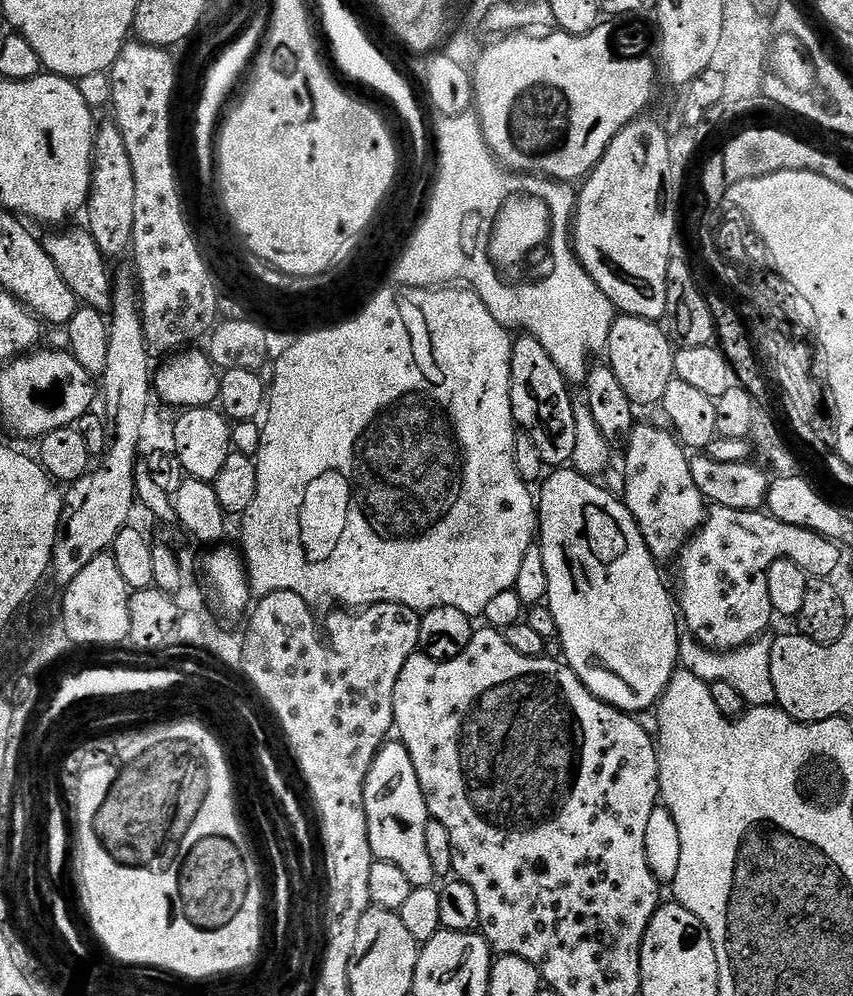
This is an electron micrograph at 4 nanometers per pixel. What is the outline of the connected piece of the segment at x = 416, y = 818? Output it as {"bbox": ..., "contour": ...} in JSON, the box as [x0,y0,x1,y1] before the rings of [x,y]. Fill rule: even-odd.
{"bbox":[364,739,438,888],"contour":[[[389,739],[380,747],[364,787],[364,805],[373,857],[386,862],[394,862],[394,866],[398,866],[406,874],[406,878],[410,878],[413,888],[433,887],[438,878],[434,874],[434,862],[430,862],[430,850],[426,850],[426,826],[430,819],[428,803],[422,786],[418,782],[418,770],[414,770],[410,750],[399,739]]]}

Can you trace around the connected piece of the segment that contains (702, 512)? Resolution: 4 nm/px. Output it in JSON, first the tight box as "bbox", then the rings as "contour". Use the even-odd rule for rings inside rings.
{"bbox":[622,423,710,562],"contour":[[[637,423],[635,432],[626,443],[628,457],[625,458],[625,466],[623,465],[622,468],[624,473],[623,502],[630,510],[630,514],[634,514],[642,530],[642,538],[646,538],[646,546],[660,562],[675,561],[679,557],[688,541],[700,531],[704,518],[710,511],[702,490],[698,490],[698,482],[694,482],[689,453],[679,439],[667,427],[664,428],[659,428],[656,424]]]}

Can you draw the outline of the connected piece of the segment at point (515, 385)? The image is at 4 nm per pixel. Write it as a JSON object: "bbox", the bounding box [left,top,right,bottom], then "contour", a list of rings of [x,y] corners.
{"bbox":[512,334,577,466],"contour":[[[520,334],[512,345],[512,413],[517,425],[530,438],[542,453],[545,465],[564,466],[572,459],[577,441],[575,426],[575,403],[570,382],[558,370],[554,358],[546,352],[546,346],[535,336]]]}

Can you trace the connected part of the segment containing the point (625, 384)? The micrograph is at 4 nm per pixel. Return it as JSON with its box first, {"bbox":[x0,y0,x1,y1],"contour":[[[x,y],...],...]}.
{"bbox":[606,314,676,406],"contour":[[[620,314],[617,315],[610,330],[606,349],[607,363],[611,365],[618,381],[622,384],[622,389],[626,390],[626,394],[636,406],[659,405],[666,394],[666,386],[670,386],[676,375],[674,370],[676,348],[669,333],[665,329],[664,333],[660,327],[661,325],[654,320]]]}

